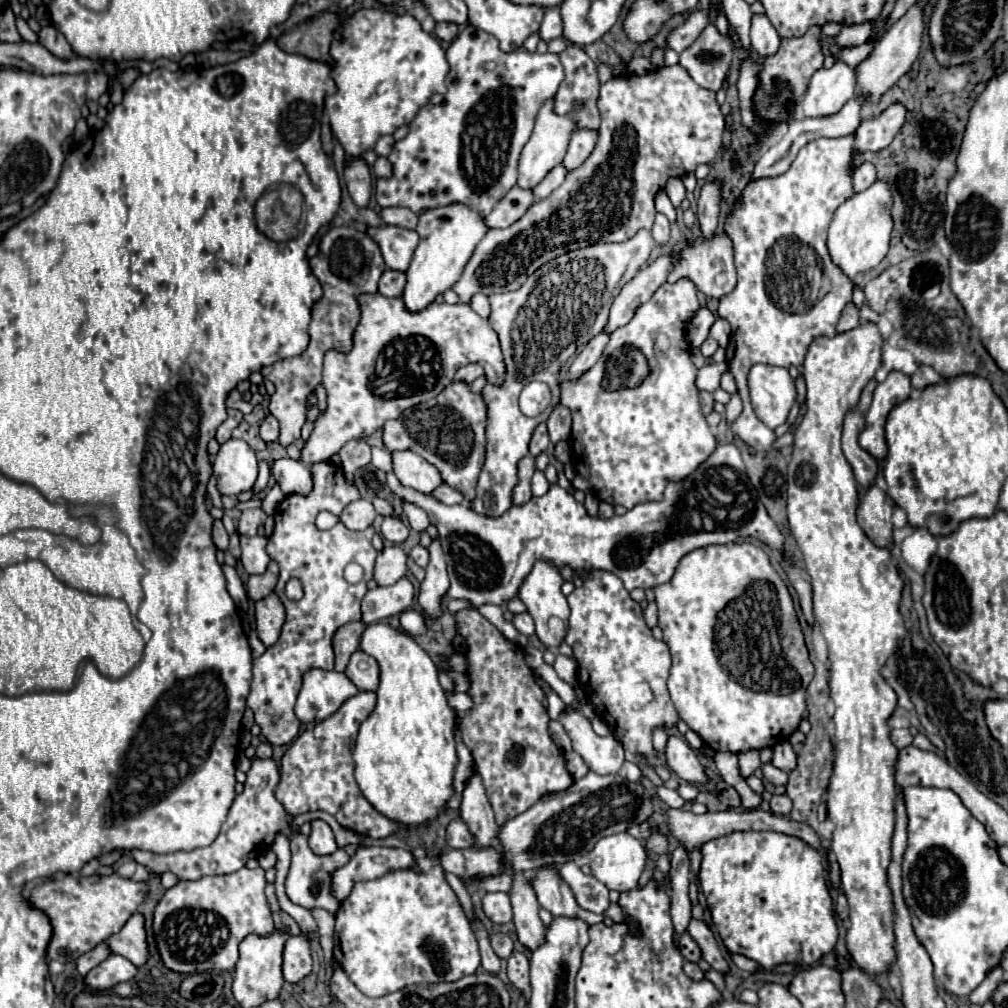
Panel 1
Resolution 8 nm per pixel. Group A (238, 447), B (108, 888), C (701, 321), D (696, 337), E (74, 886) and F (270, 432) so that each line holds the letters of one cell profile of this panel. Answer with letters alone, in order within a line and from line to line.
A
B E
C D
F

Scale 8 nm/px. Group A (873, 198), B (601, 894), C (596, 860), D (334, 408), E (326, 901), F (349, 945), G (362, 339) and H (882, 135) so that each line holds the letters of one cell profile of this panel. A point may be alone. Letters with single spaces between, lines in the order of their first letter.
A
B
C
D G
E
F
H

